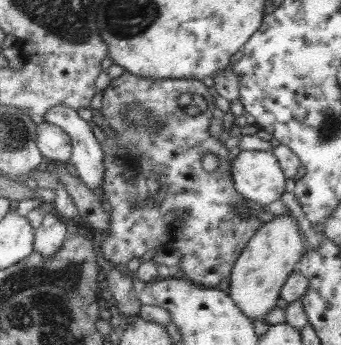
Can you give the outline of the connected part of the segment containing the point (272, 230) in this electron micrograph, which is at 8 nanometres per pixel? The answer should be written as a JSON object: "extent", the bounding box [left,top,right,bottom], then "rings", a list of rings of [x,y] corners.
{"extent":[228,211,304,320],"rings":[[[290,211],[275,216],[272,221],[264,222],[231,267],[231,276],[228,278],[229,297],[250,320],[266,320],[267,314],[281,298],[279,294],[286,279],[297,269],[304,256],[304,245],[298,227],[298,221]]]}

